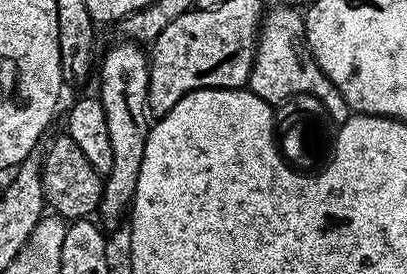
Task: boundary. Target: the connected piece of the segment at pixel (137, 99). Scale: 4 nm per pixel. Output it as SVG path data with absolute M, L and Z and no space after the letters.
M118 41L106 51L102 68L97 68L98 91L96 97L104 105L104 118L108 121L108 138L112 144L112 169L104 176L102 200L97 214L105 229L116 228L127 218L134 202L136 181L140 181L140 164L144 162L144 145L150 136L151 120L148 118L146 98L150 60L147 52L133 41Z

